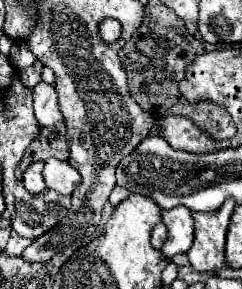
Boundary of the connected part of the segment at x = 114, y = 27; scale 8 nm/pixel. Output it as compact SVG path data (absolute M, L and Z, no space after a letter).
M108 19L100 23L100 33L106 41L116 41L120 37L120 23L116 19Z

